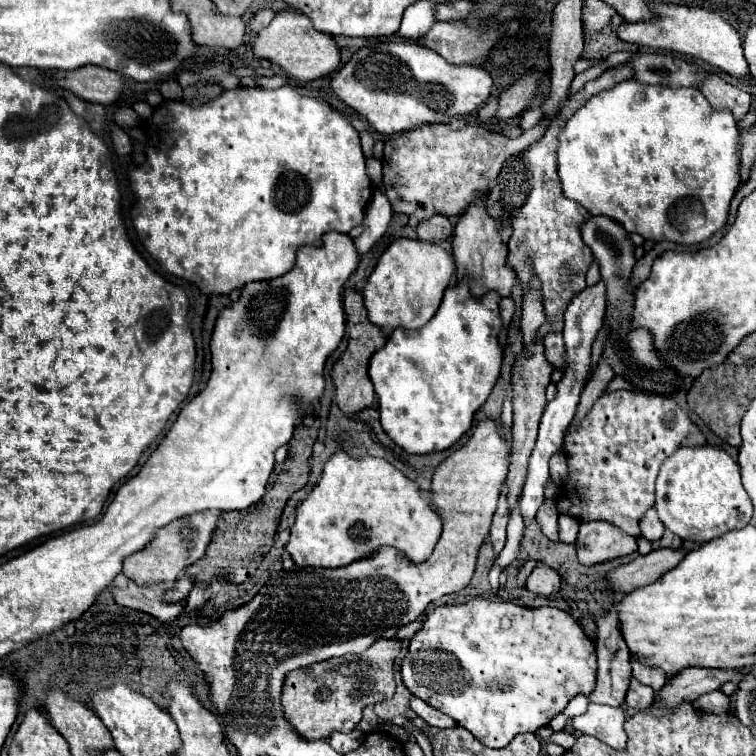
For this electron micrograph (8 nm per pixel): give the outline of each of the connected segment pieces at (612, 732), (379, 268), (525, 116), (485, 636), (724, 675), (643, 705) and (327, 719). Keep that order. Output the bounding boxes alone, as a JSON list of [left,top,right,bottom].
[[572,703,626,749],[362,239,454,329],[518,107,544,129],[400,599,596,747],[658,667,740,705],[626,679,654,711],[282,639,400,741]]

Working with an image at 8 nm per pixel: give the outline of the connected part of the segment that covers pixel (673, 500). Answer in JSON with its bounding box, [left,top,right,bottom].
[655,447,752,543]

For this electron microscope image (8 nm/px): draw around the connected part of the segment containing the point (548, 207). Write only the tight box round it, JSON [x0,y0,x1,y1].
[486,65,632,339]

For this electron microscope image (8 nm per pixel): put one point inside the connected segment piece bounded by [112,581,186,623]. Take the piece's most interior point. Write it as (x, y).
(148, 599)

